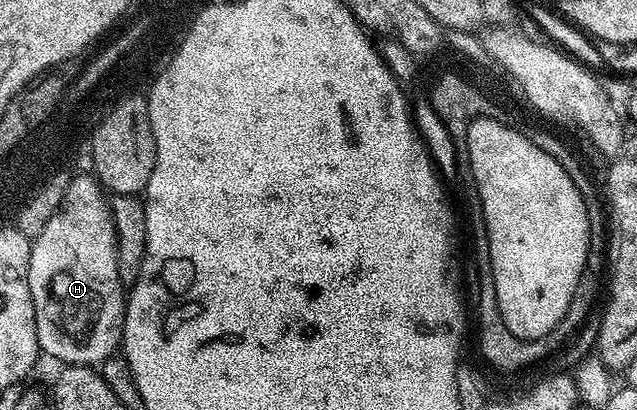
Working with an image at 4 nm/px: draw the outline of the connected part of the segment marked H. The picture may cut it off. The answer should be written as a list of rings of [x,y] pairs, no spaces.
[[[75,174],[71,177],[68,188],[65,190],[64,198],[53,214],[49,222],[45,222],[45,230],[31,240],[31,257],[29,258],[29,294],[33,298],[33,310],[35,311],[35,329],[37,330],[37,342],[40,353],[44,357],[52,356],[55,360],[60,360],[63,366],[98,366],[110,356],[116,355],[120,351],[123,342],[123,313],[125,311],[125,286],[117,274],[117,238],[115,237],[115,227],[111,217],[111,206],[105,189],[94,175],[80,176]]]

